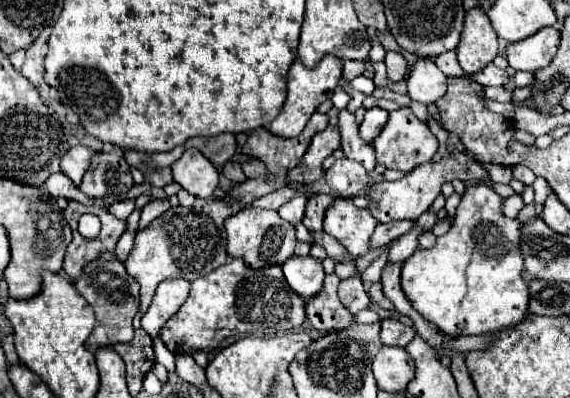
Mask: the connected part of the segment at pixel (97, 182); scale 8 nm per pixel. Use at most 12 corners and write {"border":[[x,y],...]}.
{"border":[[121,148],[95,154],[79,186],[95,200],[123,196],[133,178]]}

